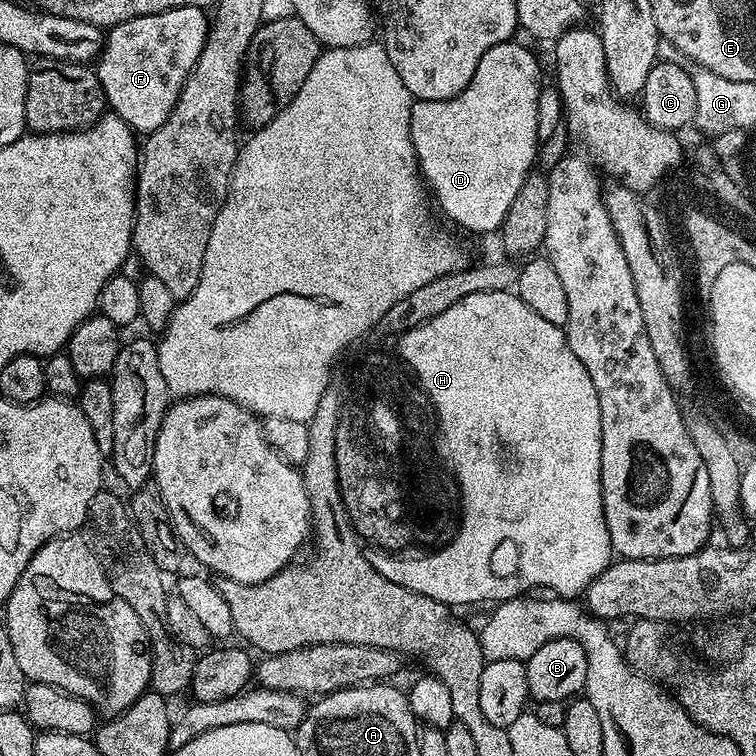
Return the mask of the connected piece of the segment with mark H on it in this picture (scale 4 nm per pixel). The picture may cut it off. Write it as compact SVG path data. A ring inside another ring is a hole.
M487 292L487 293L486 293L486 294L470 294L470 298L462 298L462 302L454 302L454 306L450 306L450 310L445 310L445 312L443 312L443 313L442 313L442 314L438 314L438 318L434 318L434 319L433 319L433 320L431 320L431 321L430 321L430 322L426 322L426 323L425 323L425 324L420 324L420 325L418 325L418 326L417 326L417 328L410 328L410 329L408 329L408 331L407 331L407 332L405 332L405 333L403 333L403 334L400 334L400 335L397 335L397 336L396 336L396 337L395 337L395 340L396 340L396 345L394 345L394 346L393 346L393 348L392 348L392 349L388 349L388 348L383 348L383 346L382 346L382 345L380 345L380 344L368 344L368 345L366 345L366 346L365 346L365 348L360 348L360 347L361 347L361 346L356 346L356 347L353 347L353 348L352 348L352 349L351 349L351 350L348 350L348 351L345 351L345 352L344 352L344 353L343 353L343 355L341 355L341 356L340 356L340 357L339 357L339 359L337 359L337 361L336 361L336 363L335 363L335 364L334 364L334 365L333 365L333 367L332 367L332 371L331 371L331 372L330 372L330 373L329 373L329 376L328 376L328 382L342 382L342 396L344 396L344 409L342 409L342 422L340 422L340 424L338 424L338 479L337 479L337 489L338 489L338 496L339 496L339 497L340 497L340 498L342 498L342 502L343 502L343 503L344 503L344 508L345 508L345 510L347 510L347 511L348 511L348 517L349 517L349 518L350 518L350 530L354 530L354 534L355 534L355 535L356 535L356 541L357 541L357 542L358 542L358 546L359 546L359 547L360 547L360 549L361 549L361 550L362 550L362 554L363 554L363 555L364 555L364 557L365 557L365 558L366 558L366 562L370 562L370 566L374 566L374 570L378 570L378 574L382 574L382 578L390 578L390 582L398 582L398 586L406 586L406 590L410 590L410 591L411 591L411 592L413 592L413 593L414 593L414 594L422 594L422 595L423 595L423 596L425 596L425 597L426 597L426 598L434 598L434 599L435 599L435 600L437 600L437 601L438 601L438 602L442 602L442 603L443 603L443 604L447 604L447 605L449 605L449 606L455 606L455 604L480 604L480 603L482 603L482 602L483 602L483 600L492 600L492 601L491 601L491 602L503 602L503 601L506 601L506 600L512 600L512 599L514 599L514 598L515 598L515 597L516 597L516 596L523 596L523 595L525 595L525 594L528 594L528 593L531 593L531 592L532 592L532 591L533 591L533 590L536 590L536 589L532 589L532 588L549 588L549 590L550 590L550 591L552 591L552 592L549 592L549 593L552 593L552 594L555 594L555 595L556 595L556 596L557 596L557 597L560 597L560 598L576 598L576 597L579 597L579 595L578 595L578 594L579 594L579 592L580 592L580 595L581 595L581 594L584 594L584 593L587 593L587 590L588 590L588 587L589 587L589 586L591 586L591 585L592 585L592 583L593 583L593 582L594 582L594 578L598 578L598 574L602 574L602 573L603 573L603 572L604 572L604 571L606 571L606 569L607 569L607 568L608 568L608 565L609 565L609 564L611 564L611 563L613 563L613 560L614 560L614 553L613 553L613 551L612 551L612 543L611 543L611 542L610 542L610 530L606 530L606 518L605 518L605 517L604 517L604 503L603 503L603 502L602 502L602 486L601 486L601 485L600 485L600 467L601 467L601 466L602 466L602 422L601 422L601 421L600 421L600 411L599 411L599 410L598 410L598 398L597 398L597 397L596 397L596 391L595 391L595 390L594 390L594 382L590 382L590 374L586 374L586 370L585 370L585 369L584 369L584 367L583 367L583 366L582 366L582 362L578 362L578 358L574 358L574 354L573 354L573 353L572 353L572 351L571 351L571 350L570 350L570 346L569 346L569 345L568 345L568 341L567 341L567 339L566 339L566 332L565 332L565 329L564 329L564 328L563 328L563 327L560 327L560 326L557 326L557 325L554 325L554 324L551 324L551 323L550 323L550 322L546 322L546 318L538 318L538 314L534 314L534 310L530 310L530 309L529 309L529 308L528 308L528 307L527 307L527 306L525 306L525 305L524 305L524 303L523 303L523 302L522 302L522 301L521 301L521 300L520 300L520 297L519 297L519 296L517 296L517 295L515 295L515 294L513 294L513 293L512 293L512 292ZM403 548L440 548L440 549L438 549L438 550L437 550L437 552L432 552L432 553L430 553L430 554L429 554L429 556L391 556L391 554L390 554L390 553L388 553L388 552L400 552L400 551L402 551L402 550L403 550Z

